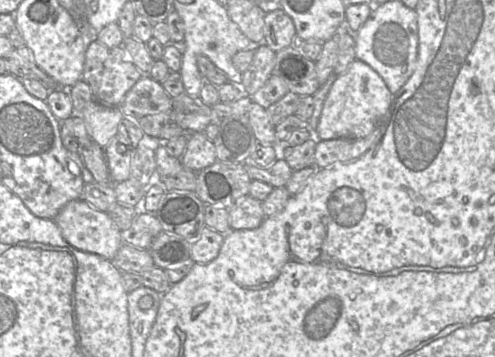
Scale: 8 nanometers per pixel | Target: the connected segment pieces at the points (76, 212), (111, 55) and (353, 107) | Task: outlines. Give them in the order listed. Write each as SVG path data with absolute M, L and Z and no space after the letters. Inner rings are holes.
M75 199L68 202L54 218L54 221L60 228L64 239L71 246L99 255L105 259L112 261L123 244L121 231L112 221L109 214L95 209L82 199Z
M97 39L89 43L86 49L82 80L90 86L97 103L120 107L128 91L142 76L143 73L134 65L124 47L108 47Z
M356 59L332 84L324 101L316 136L321 140L364 138L385 121L391 101L392 93L382 77L367 63Z

